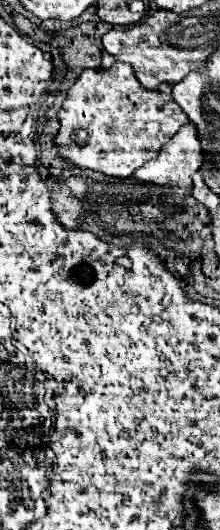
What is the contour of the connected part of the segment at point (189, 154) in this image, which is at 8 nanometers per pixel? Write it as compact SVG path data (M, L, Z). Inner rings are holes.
M192 124L180 128L174 138L162 146L160 150L160 156L148 164L144 164L140 170L136 170L134 178L140 180L140 182L154 182L154 184L168 184L172 188L178 188L180 192L174 192L172 200L162 200L164 204L180 204L182 200L182 192L188 192L190 186L192 186L192 174L200 170L204 158L202 158L202 148L200 148L200 142L198 142L198 136L196 136L196 128Z

